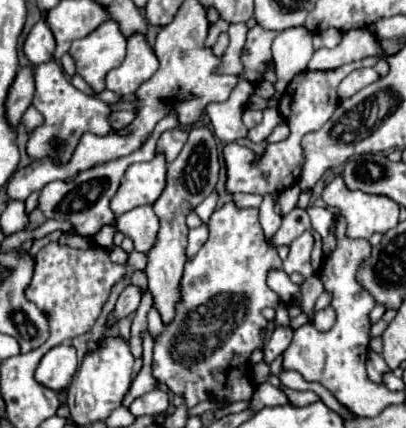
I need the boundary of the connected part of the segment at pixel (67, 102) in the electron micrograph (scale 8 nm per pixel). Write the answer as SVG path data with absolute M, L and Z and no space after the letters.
M55 60L37 66L35 84L37 84L37 92L35 92L33 106L43 114L45 122L29 134L27 154L31 160L51 158L59 164L67 164L77 148L79 138L85 132L91 132L97 136L107 136L113 132L113 128L109 124L111 108L107 104L83 94L81 90L77 90L71 84L71 80L65 76L63 68L59 64L55 64Z

